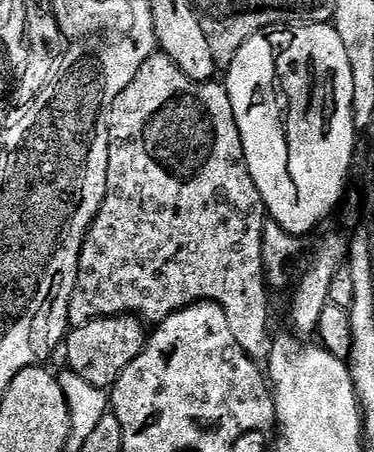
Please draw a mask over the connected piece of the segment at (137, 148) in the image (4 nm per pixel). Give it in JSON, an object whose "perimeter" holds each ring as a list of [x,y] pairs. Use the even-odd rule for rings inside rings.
{"perimeter":[[[155,52],[144,66],[140,66],[136,78],[116,94],[116,102],[112,102],[112,110],[108,114],[108,182],[104,202],[96,214],[94,221],[86,232],[80,250],[80,262],[76,274],[76,286],[70,299],[70,322],[77,326],[104,316],[137,316],[143,321],[160,322],[172,313],[179,312],[189,304],[200,300],[211,300],[219,304],[228,314],[228,326],[232,326],[232,334],[236,342],[254,360],[266,362],[270,359],[270,351],[274,345],[270,332],[270,300],[266,297],[268,281],[266,267],[262,261],[262,235],[268,223],[268,213],[264,198],[260,198],[260,190],[256,190],[256,182],[252,182],[252,174],[244,158],[244,146],[240,142],[240,130],[236,126],[236,114],[232,114],[232,102],[226,93],[225,83],[193,80],[161,52]]]}

